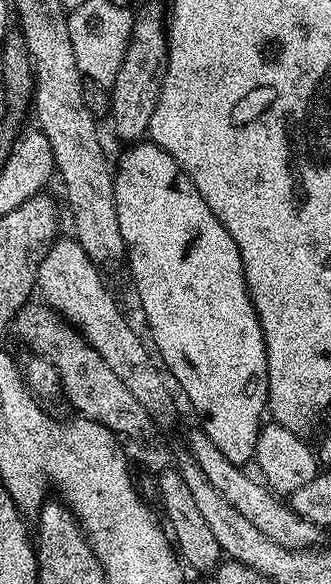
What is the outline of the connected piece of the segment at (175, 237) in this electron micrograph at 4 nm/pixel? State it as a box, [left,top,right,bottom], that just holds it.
[113,139,269,467]

